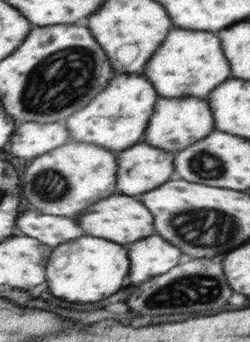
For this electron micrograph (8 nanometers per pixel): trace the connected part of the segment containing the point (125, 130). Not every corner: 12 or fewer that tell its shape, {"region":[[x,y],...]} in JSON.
{"region":[[119,75],[67,117],[71,141],[125,151],[143,139],[159,93]]}

